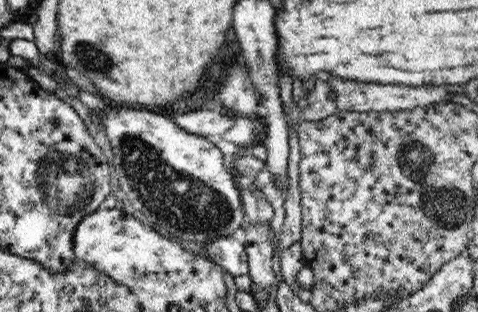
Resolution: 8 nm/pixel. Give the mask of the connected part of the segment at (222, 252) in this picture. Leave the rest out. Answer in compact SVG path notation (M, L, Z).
M214 238L202 244L209 254L208 260L220 265L233 277L248 274L248 253L241 238Z

